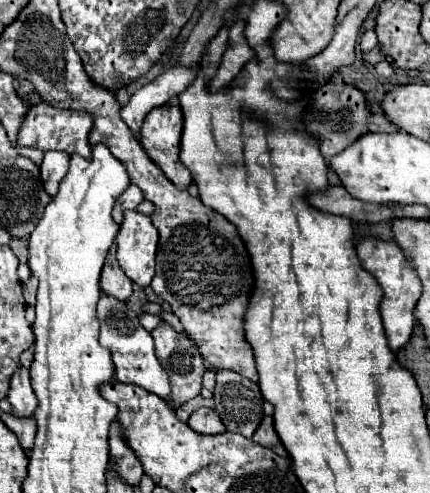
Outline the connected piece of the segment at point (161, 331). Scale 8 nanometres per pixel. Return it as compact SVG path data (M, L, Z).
M160 323L152 331L152 337L154 337L154 343L156 343L156 357L158 357L160 365L164 367L164 371L168 373L168 379L170 379L170 401L168 401L168 405L178 409L182 403L200 395L202 375L206 371L204 359L202 359L198 347L192 345L190 339L184 333L176 333L168 323Z

